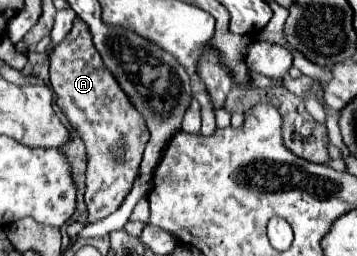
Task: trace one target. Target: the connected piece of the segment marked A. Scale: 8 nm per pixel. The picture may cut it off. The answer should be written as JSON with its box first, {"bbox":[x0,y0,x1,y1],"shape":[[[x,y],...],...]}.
{"bbox":[50,17,148,221],"shape":[[[80,17],[74,19],[70,33],[50,57],[50,83],[58,95],[60,109],[86,143],[88,169],[84,203],[88,207],[88,221],[100,221],[114,213],[128,195],[132,181],[138,175],[148,129],[142,115],[132,107],[132,103],[128,103],[124,91],[120,91],[114,75],[104,67],[94,49],[90,29]]]}

